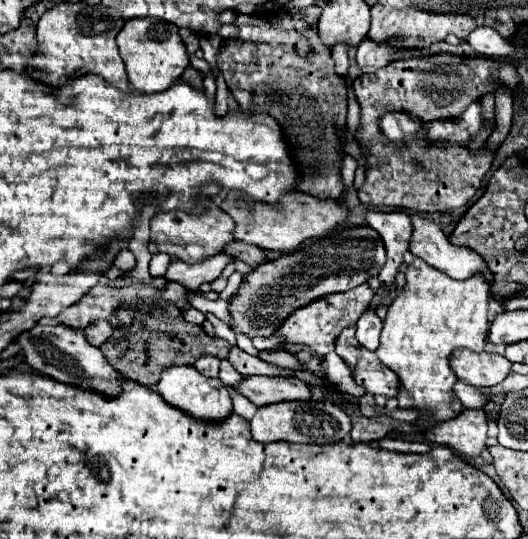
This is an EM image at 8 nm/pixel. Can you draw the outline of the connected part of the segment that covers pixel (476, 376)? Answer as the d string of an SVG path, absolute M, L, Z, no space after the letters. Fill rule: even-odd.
M457 349L451 355L451 369L459 381L475 387L487 387L501 383L509 375L511 361L497 353L473 353L469 349Z

